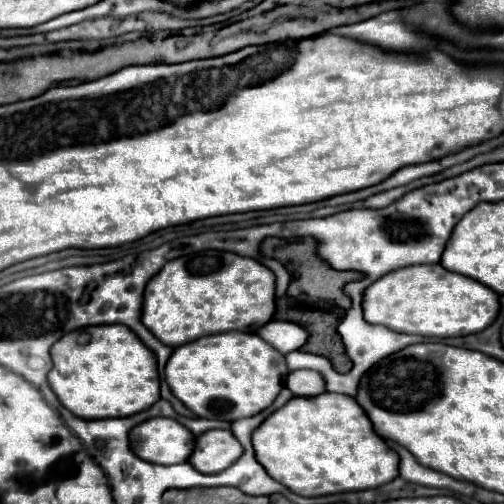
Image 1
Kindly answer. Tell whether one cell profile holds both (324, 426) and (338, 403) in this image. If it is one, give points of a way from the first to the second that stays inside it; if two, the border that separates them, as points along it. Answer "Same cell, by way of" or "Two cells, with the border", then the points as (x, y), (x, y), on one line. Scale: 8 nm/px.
Same cell, by way of (326, 408)

